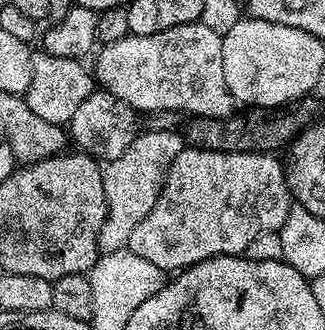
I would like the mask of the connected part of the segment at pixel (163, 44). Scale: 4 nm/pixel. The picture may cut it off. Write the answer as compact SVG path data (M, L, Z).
M202 23L183 24L158 34L129 34L95 53L94 80L101 89L141 112L188 112L189 117L222 118L234 111L222 70L221 33Z

